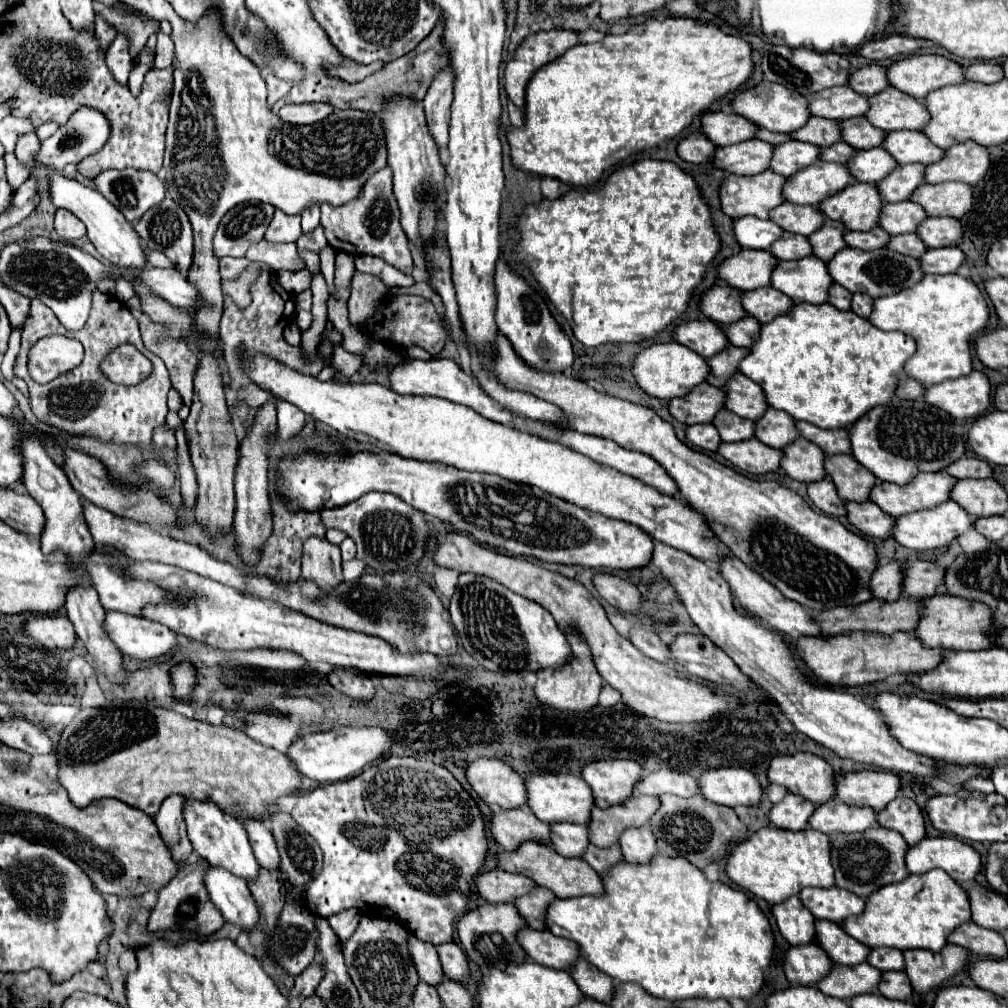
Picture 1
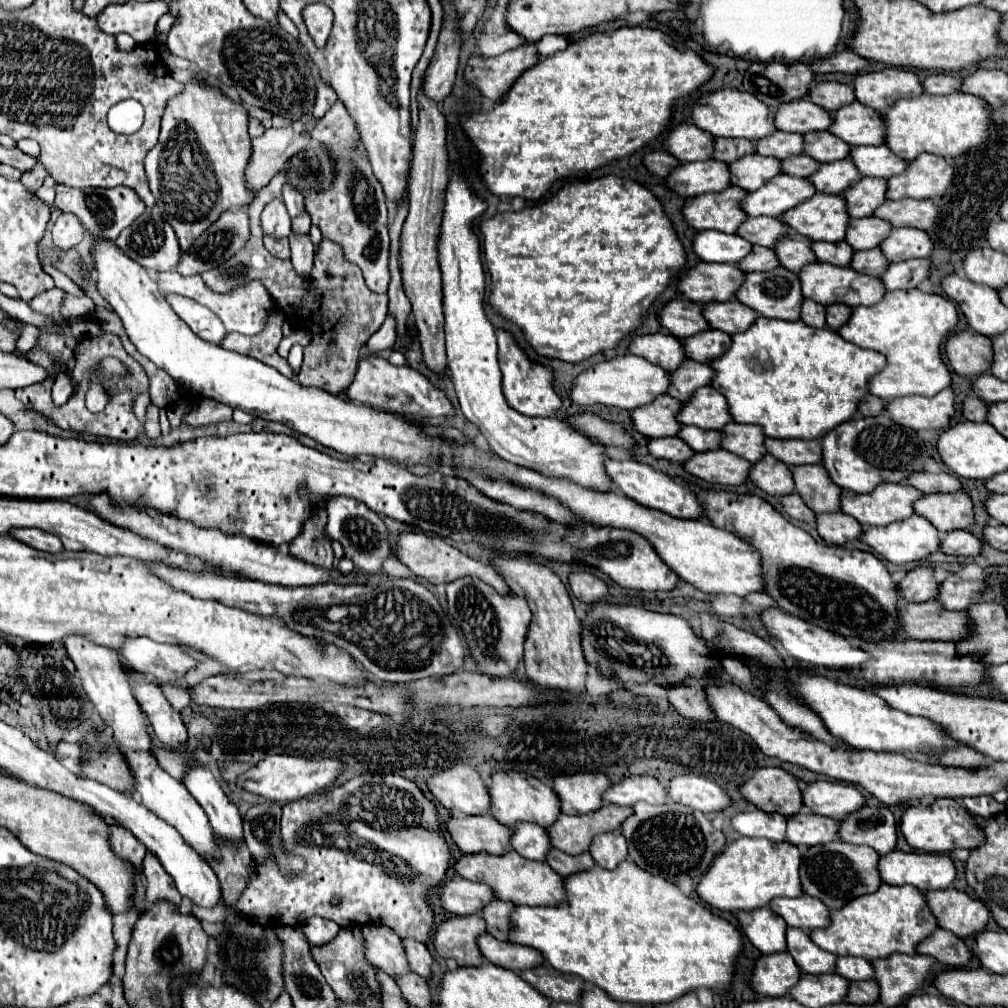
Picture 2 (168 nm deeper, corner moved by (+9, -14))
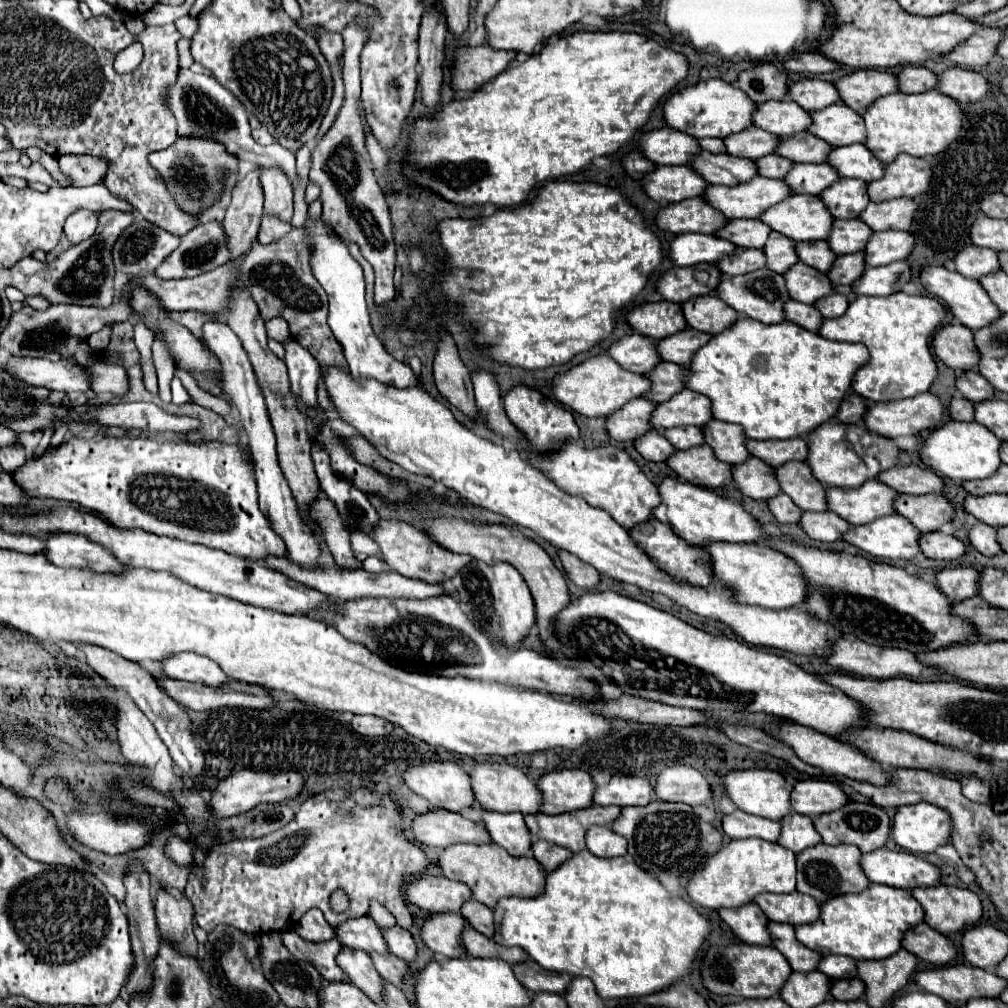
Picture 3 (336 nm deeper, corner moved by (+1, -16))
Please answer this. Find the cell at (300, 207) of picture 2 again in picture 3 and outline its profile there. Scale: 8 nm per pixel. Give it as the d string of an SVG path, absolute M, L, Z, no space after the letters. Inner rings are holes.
M179 70L177 80L173 86L167 88L165 92L165 104L173 112L177 120L177 136L179 138L209 138L227 148L229 154L233 154L239 160L249 160L253 164L273 164L279 166L287 176L297 180L295 174L295 154L281 148L279 144L271 146L259 146L251 138L251 126L247 120L247 112L241 106L241 102L227 90L223 88L215 78L203 76L203 74L193 74L191 70Z

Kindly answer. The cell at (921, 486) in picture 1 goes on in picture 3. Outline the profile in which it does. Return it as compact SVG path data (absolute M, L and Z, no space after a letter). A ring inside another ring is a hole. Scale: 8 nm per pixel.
M867 480L859 488L827 488L825 498L831 512L847 520L851 526L867 524L883 514L893 514L893 496L897 492L879 480Z

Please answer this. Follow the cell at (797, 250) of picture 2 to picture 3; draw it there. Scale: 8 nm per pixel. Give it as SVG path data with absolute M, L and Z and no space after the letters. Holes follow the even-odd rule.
M779 232L769 234L763 254L767 256L767 268L777 274L783 274L785 268L791 268L797 262L797 256L793 256L793 242L785 240Z

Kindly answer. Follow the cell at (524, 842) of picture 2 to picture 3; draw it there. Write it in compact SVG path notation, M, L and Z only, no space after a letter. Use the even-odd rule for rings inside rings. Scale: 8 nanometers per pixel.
M477 804L473 808L481 810L479 820L495 844L503 846L511 856L529 856L531 854L529 852L531 838L529 838L529 830L525 830L523 814L519 814L519 812L501 814L501 812L479 808Z

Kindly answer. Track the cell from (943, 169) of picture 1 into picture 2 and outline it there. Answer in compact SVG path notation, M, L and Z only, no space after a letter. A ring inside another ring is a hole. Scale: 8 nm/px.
M921 154L905 174L889 178L889 200L941 198L953 186L955 168L943 156Z

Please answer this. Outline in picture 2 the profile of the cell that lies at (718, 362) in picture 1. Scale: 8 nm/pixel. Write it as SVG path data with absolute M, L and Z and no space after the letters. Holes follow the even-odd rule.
M689 360L685 362L685 366L681 366L681 370L673 372L673 386L669 388L667 394L671 394L681 402L687 402L687 398L691 398L697 388L709 386L713 378L715 378L715 370L709 364Z

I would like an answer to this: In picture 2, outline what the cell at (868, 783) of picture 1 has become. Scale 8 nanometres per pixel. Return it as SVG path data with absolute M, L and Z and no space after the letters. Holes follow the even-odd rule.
M819 780L803 790L803 804L815 814L845 818L865 806L865 796L855 786Z

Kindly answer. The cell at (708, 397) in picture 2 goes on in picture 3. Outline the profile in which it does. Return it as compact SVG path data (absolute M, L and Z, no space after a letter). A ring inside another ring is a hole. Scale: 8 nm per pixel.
M681 390L671 396L671 400L661 402L655 406L649 424L655 430L675 428L675 426L703 426L705 420L711 420L709 416L709 400L697 392Z

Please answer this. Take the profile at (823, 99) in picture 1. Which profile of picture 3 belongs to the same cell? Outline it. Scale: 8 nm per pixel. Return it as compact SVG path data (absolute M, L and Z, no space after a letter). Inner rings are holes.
M769 100L757 104L753 112L753 126L775 136L789 136L807 130L809 114L791 100Z

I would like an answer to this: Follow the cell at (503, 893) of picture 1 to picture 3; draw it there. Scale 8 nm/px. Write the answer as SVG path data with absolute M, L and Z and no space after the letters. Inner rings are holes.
M421 874L405 886L407 902L427 912L459 912L461 904L471 898L469 888L445 876Z

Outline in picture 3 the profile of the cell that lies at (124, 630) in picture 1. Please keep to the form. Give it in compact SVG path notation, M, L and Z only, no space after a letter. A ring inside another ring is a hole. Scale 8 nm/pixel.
M183 652L183 654L171 656L169 660L163 660L163 672L175 680L197 682L211 688L223 686L231 680L213 660L191 652Z

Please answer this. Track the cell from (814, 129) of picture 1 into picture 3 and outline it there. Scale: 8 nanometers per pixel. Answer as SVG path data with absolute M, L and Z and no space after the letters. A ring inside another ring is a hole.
M747 128L747 130L741 130L737 134L725 136L723 144L725 144L727 154L755 160L755 158L761 158L761 156L775 152L777 136L773 136L761 128Z

